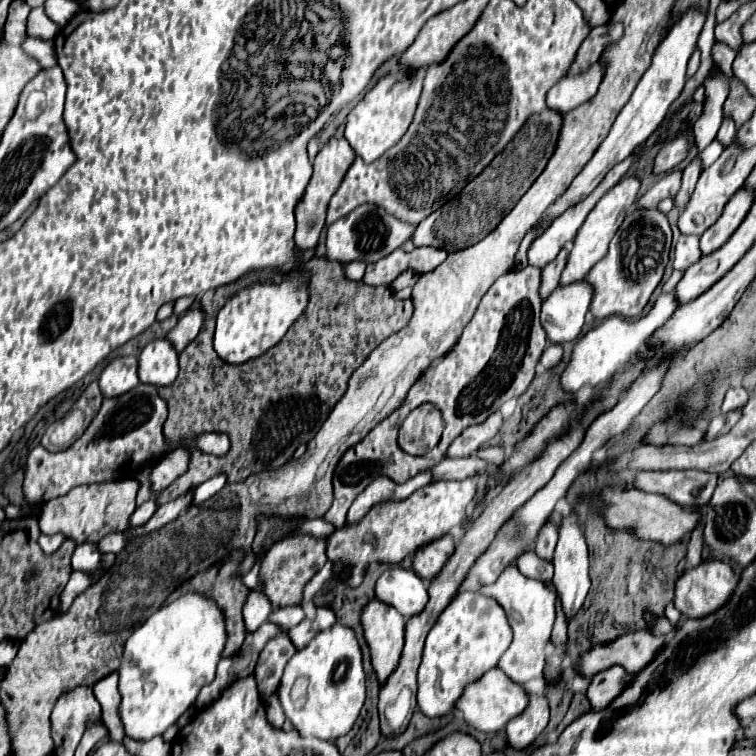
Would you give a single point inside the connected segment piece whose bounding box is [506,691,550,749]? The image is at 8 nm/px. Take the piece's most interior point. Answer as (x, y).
(525, 728)

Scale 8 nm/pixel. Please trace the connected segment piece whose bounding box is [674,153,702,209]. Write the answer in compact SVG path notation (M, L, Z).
M698 153L698 155L684 167L682 187L680 187L678 195L674 197L674 203L676 203L680 209L684 209L684 205L688 203L688 199L690 199L690 195L692 195L692 191L694 191L694 185L696 185L698 177L700 177L700 173L702 173L702 161L700 161L700 153Z

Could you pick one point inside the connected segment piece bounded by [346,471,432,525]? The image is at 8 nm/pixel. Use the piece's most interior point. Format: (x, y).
(382, 489)

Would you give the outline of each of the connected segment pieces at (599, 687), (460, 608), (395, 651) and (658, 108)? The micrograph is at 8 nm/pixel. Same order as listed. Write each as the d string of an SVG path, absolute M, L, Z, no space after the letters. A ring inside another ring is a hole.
M622 667L604 669L592 677L586 697L594 709L604 709L622 691L622 687L628 681L630 681L630 673L626 673Z
M480 591L458 593L440 613L424 643L422 663L417 672L416 699L420 711L426 717L440 717L448 713L468 683L498 665L498 659L508 649L510 641L512 629L502 605Z
M370 599L360 611L360 621L362 621L362 629L364 629L364 639L370 647L374 671L378 673L378 681L384 683L396 669L402 647L404 647L404 617L394 607L380 603L378 599Z
M690 9L688 13L682 15L682 19L672 27L672 31L662 39L662 43L658 45L658 49L654 51L654 57L652 57L652 65L648 67L648 71L644 73L644 77L640 79L638 87L634 89L630 101L626 103L626 107L620 111L618 119L614 121L608 137L602 141L602 145L598 147L598 151L594 153L594 157L586 163L586 167L578 173L578 177L572 181L572 185L568 187L568 191L558 199L554 201L546 213L542 215L542 219L546 221L544 227L540 229L540 233L548 227L548 223L552 219L556 219L558 215L562 215L570 205L576 205L578 201L586 199L594 187L602 181L602 177L622 159L626 159L640 143L644 143L650 133L662 123L662 119L668 115L672 103L680 97L682 89L684 89L684 75L686 75L686 63L688 63L688 57L690 53L696 49L696 41L698 41L698 35L700 35L700 29L704 25L704 19L706 15L702 15L698 9Z

